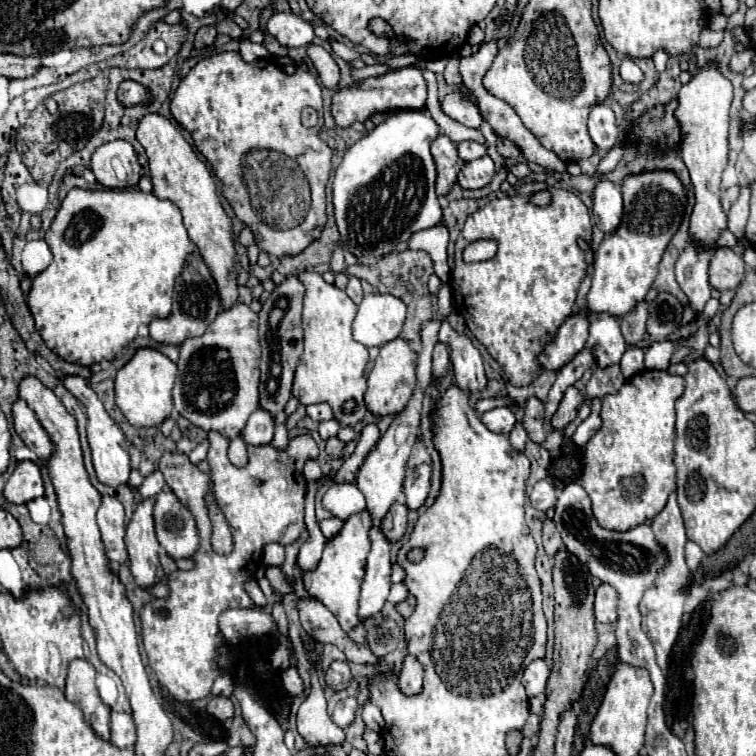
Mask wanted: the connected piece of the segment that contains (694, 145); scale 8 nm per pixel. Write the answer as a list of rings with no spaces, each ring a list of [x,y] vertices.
[[[715,64],[693,74],[691,82],[685,84],[679,92],[679,108],[675,110],[677,120],[683,126],[683,142],[681,142],[681,158],[689,170],[691,186],[695,192],[695,206],[689,222],[689,238],[697,252],[703,248],[715,250],[719,248],[717,240],[723,230],[727,230],[727,212],[723,212],[721,204],[721,174],[727,166],[729,146],[729,106],[733,100],[733,86],[727,78],[721,76]]]

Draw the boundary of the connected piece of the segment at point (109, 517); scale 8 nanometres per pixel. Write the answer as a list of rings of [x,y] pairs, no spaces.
[[[103,496],[103,502],[97,510],[97,526],[101,530],[101,540],[107,548],[107,556],[115,566],[127,562],[125,548],[125,512],[123,504],[117,498]]]

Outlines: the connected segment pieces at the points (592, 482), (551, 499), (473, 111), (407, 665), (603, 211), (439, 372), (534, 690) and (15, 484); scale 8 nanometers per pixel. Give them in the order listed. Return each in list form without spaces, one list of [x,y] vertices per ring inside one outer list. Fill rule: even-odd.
[[[643,370],[629,378],[623,388],[603,398],[601,418],[603,426],[585,446],[585,470],[581,476],[581,486],[593,504],[593,516],[599,526],[607,530],[627,532],[645,520],[655,518],[667,504],[667,496],[675,490],[675,464],[673,464],[673,444],[675,444],[675,400],[683,394],[683,378],[661,370]]]
[[[551,478],[539,480],[539,482],[533,486],[529,500],[531,500],[533,508],[537,508],[537,510],[541,510],[541,512],[547,512],[549,508],[553,508],[555,502],[557,502],[557,494],[555,494],[553,480],[551,480]]]
[[[453,90],[445,96],[445,100],[441,102],[441,110],[451,120],[455,120],[467,128],[479,128],[483,122],[477,106],[471,100],[467,100],[459,90]]]
[[[407,656],[403,662],[403,670],[399,676],[399,690],[405,696],[419,694],[423,688],[423,666],[417,662],[415,656]]]
[[[601,180],[593,194],[593,222],[603,234],[611,234],[619,228],[623,218],[623,198],[621,190],[609,182]]]
[[[437,342],[435,350],[433,350],[433,374],[435,376],[443,376],[445,370],[447,370],[447,364],[449,364],[447,346],[443,342]]]
[[[533,660],[531,664],[527,664],[527,668],[523,672],[523,680],[521,680],[527,690],[527,696],[529,698],[543,696],[547,678],[549,678],[549,668],[543,660]]]
[[[19,462],[5,484],[5,498],[13,504],[27,504],[45,494],[39,466],[35,462]]]

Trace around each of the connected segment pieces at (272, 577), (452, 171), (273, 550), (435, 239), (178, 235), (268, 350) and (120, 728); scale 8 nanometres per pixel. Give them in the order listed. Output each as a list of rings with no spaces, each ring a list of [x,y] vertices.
[[[267,567],[265,576],[274,590],[280,595],[284,595],[292,591],[291,585],[287,582],[286,577],[278,567]]]
[[[441,134],[433,140],[431,154],[437,166],[437,196],[447,196],[453,184],[457,182],[457,174],[461,170],[457,146],[447,136]]]
[[[267,544],[263,550],[263,564],[265,566],[281,566],[283,564],[283,546],[281,544]]]
[[[431,226],[427,230],[415,232],[411,240],[407,242],[409,250],[425,250],[431,254],[435,262],[435,274],[449,282],[449,266],[447,266],[447,244],[449,244],[449,232],[445,226]]]
[[[73,188],[65,200],[61,202],[61,208],[55,216],[55,220],[51,222],[51,228],[45,232],[45,242],[49,244],[51,252],[53,252],[53,262],[49,264],[49,268],[45,268],[41,274],[37,274],[37,278],[33,280],[33,288],[27,294],[27,306],[33,314],[35,320],[35,328],[41,334],[45,346],[55,352],[59,358],[67,360],[67,362],[75,362],[81,366],[91,366],[103,360],[113,360],[135,336],[141,324],[149,324],[151,320],[157,318],[167,318],[171,314],[171,296],[173,296],[173,288],[175,288],[175,280],[181,276],[185,260],[197,250],[195,244],[191,242],[191,238],[187,236],[187,230],[181,222],[181,212],[179,208],[175,208],[175,204],[171,204],[169,200],[159,200],[155,194],[145,194],[141,190],[83,190],[83,188]]]
[[[299,274],[287,276],[269,298],[263,302],[259,312],[259,340],[263,348],[261,356],[261,382],[259,382],[259,408],[277,416],[285,410],[285,404],[291,398],[291,382],[293,372],[297,368],[299,356],[303,352],[303,328],[301,328],[301,308],[303,308],[303,294],[305,286],[299,280]]]
[[[111,712],[111,744],[117,748],[133,748],[137,734],[135,734],[135,724],[133,718],[125,712]]]

